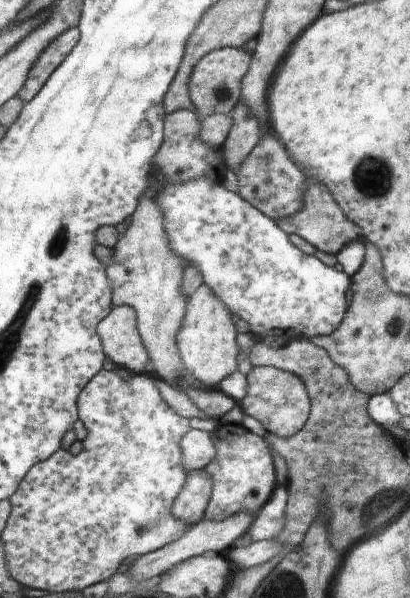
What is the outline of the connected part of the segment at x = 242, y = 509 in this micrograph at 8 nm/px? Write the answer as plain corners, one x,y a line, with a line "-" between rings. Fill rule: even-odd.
219,424
210,432
217,454
204,468
213,481
211,498
208,502
204,519
221,522
234,514
257,511
268,501
274,491
273,455
270,455
264,438
252,434
247,428
234,424

